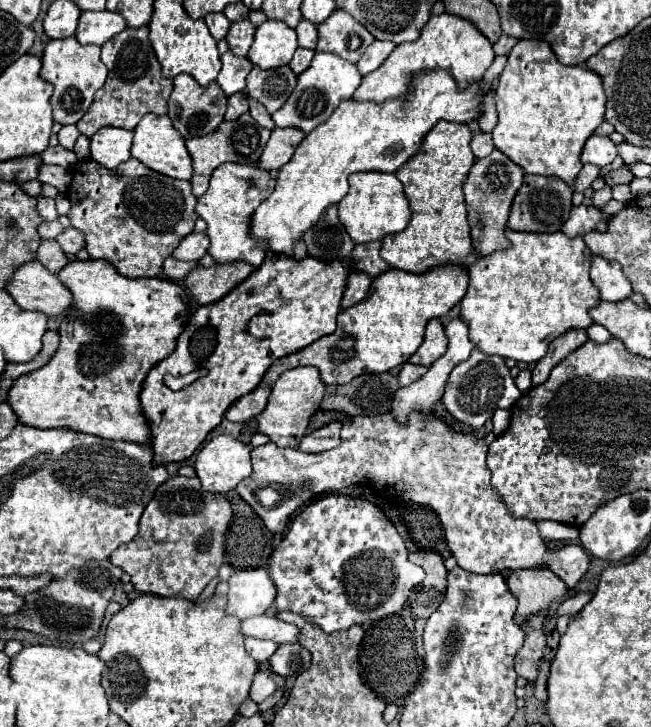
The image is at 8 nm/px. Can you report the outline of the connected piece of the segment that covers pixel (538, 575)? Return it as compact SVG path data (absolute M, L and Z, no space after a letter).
M547 567L511 571L507 577L507 585L519 601L515 611L517 625L529 621L531 615L549 607L553 599L567 597L567 585Z

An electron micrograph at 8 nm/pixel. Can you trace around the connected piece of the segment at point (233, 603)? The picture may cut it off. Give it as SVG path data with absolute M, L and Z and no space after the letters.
M263 567L235 571L229 577L227 613L239 619L263 615L275 601L275 583Z

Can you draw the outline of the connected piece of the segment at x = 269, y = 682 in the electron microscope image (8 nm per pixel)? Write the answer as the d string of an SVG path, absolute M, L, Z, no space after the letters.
M261 667L261 669L255 673L255 677L253 677L249 697L251 697L255 703L261 703L261 701L265 701L269 695L273 695L275 689L277 689L277 685L275 685L271 673L269 673L265 667Z

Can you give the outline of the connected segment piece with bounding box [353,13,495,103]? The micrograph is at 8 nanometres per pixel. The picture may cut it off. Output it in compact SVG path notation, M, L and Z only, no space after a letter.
M443 13L433 15L431 21L427 21L425 29L421 29L419 39L413 43L401 43L393 49L389 55L389 61L375 69L373 73L363 77L363 83L355 91L357 101L385 101L389 97L401 97L407 93L405 89L405 73L417 71L417 69L453 69L453 75L457 83L473 83L483 77L483 73L493 63L493 45L491 41L467 19Z

